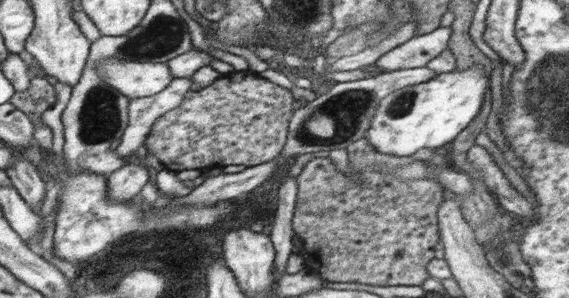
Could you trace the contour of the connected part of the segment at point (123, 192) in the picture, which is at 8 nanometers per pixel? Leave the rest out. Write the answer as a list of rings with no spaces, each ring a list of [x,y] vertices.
[[[126,162],[122,168],[116,169],[107,177],[107,196],[109,200],[131,200],[144,188],[153,176],[147,166],[134,165]]]

